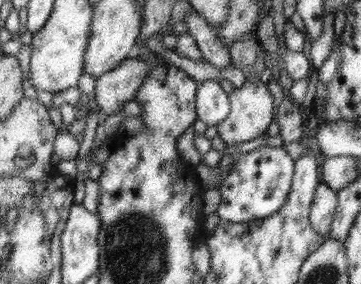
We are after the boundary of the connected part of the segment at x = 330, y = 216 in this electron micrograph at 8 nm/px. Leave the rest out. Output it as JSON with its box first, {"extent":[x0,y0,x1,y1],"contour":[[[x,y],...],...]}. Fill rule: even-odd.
{"extent":[311,182,339,237],"contour":[[[320,182],[316,187],[315,201],[311,207],[311,226],[323,237],[329,237],[332,222],[336,217],[335,207],[339,205],[339,194],[333,188]]]}

